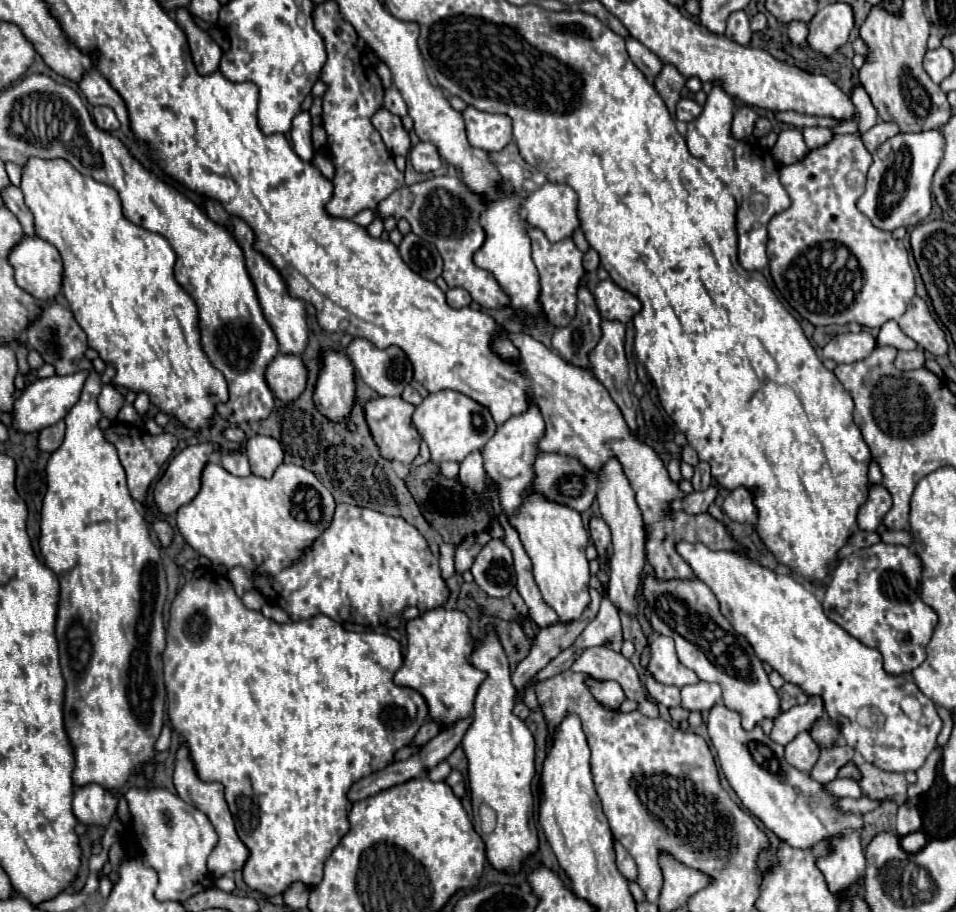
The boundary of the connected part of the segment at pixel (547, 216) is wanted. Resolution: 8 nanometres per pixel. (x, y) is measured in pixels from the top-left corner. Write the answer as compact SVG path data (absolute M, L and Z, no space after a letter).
M546 181L540 185L524 199L522 213L532 227L540 229L548 237L548 241L572 237L572 231L580 227L576 193L566 183Z

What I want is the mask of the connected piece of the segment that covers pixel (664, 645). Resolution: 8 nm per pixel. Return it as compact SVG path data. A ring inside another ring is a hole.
M658 635L650 643L650 663L648 663L648 673L664 685L674 685L674 687L684 687L684 685L694 685L700 679L692 669L684 667L674 651L674 641L670 637Z

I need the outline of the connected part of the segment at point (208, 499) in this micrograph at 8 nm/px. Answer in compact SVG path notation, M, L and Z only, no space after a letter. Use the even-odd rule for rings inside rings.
M208 463L202 473L202 485L198 495L176 513L176 527L186 543L200 555L208 557L214 565L236 567L242 565L248 575L256 573L278 573L280 569L294 563L304 547L308 547L332 521L334 497L314 477L312 471L298 465L278 465L270 479L266 477L236 477L228 473L220 463Z

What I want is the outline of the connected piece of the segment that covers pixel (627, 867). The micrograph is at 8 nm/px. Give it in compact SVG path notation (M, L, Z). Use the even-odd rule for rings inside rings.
M614 841L614 853L616 853L618 871L620 871L628 881L634 881L634 879L636 879L636 863L634 863L632 855L630 855L618 841Z

